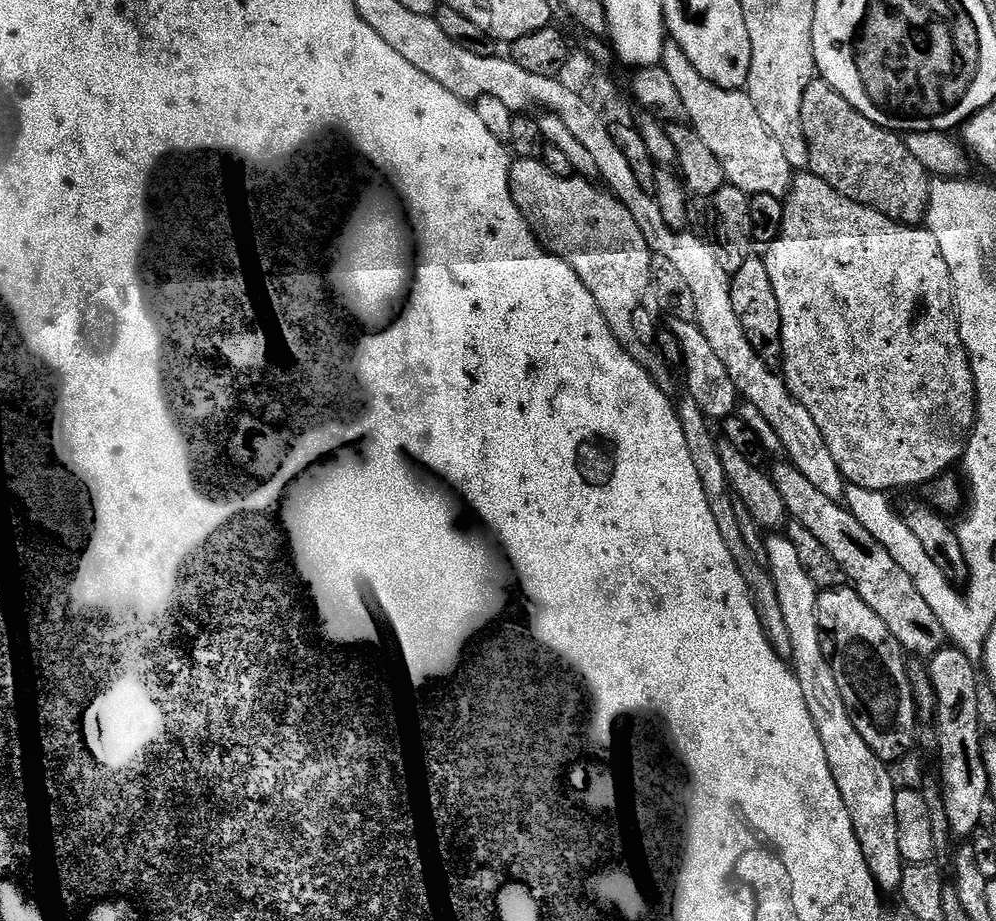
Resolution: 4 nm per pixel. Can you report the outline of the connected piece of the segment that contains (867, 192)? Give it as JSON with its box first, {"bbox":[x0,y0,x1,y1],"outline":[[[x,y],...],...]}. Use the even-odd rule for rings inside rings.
{"bbox":[802,78,930,225],"outline":[[[819,78],[806,86],[806,94],[802,94],[802,130],[806,134],[806,142],[810,150],[808,168],[818,178],[822,178],[838,194],[850,198],[867,208],[881,212],[900,224],[919,225],[928,215],[928,189],[930,173],[914,158],[907,143],[897,133],[888,128],[870,122],[842,94],[838,94],[830,85]]]}

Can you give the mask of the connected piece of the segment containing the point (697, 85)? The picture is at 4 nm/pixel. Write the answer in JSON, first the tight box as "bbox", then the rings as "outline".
{"bbox":[660,43,794,197],"outline":[[[665,43],[660,64],[670,74],[675,88],[682,98],[682,106],[686,106],[687,123],[710,146],[714,158],[722,162],[724,179],[738,190],[747,192],[749,197],[758,194],[774,194],[787,197],[792,189],[794,169],[786,162],[786,154],[779,144],[778,138],[766,130],[766,122],[758,118],[758,110],[754,110],[754,102],[747,91],[734,88],[714,86],[714,82],[706,82],[698,70],[682,54],[682,46]]]}

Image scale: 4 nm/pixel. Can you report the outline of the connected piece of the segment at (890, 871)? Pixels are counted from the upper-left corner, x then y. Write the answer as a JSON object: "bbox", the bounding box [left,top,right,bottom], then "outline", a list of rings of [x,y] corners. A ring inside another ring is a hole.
{"bbox":[762,534,906,893],"outline":[[[772,534],[763,541],[762,548],[766,553],[767,567],[774,578],[774,586],[778,590],[778,602],[782,602],[782,614],[786,617],[790,638],[794,642],[794,671],[808,700],[814,724],[820,732],[834,780],[838,782],[838,790],[844,795],[858,840],[868,856],[868,865],[876,883],[885,893],[899,893],[906,865],[902,850],[898,850],[898,818],[895,810],[897,789],[893,773],[889,765],[879,760],[874,750],[870,750],[870,746],[866,746],[866,738],[862,738],[862,734],[856,729],[852,712],[842,698],[842,690],[838,690],[838,678],[832,669],[832,661],[826,651],[826,640],[820,630],[816,609],[818,589],[810,574],[806,574],[806,566],[802,566],[802,558],[798,558],[794,542],[787,535]]]}

